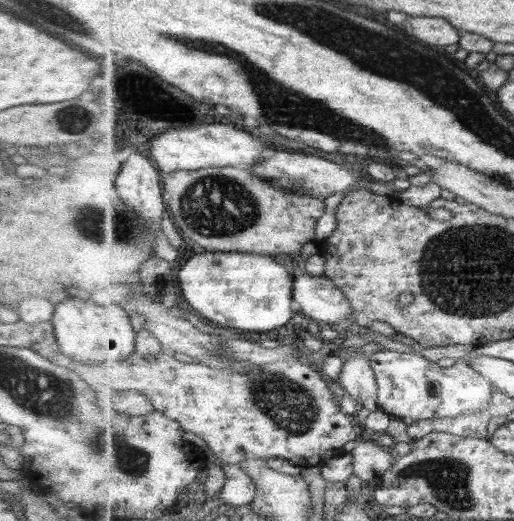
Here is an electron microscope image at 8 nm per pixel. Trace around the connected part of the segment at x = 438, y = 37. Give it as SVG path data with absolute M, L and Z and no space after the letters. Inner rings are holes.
M411 16L401 26L403 32L409 36L415 36L421 43L429 46L443 48L458 44L461 40L459 30L455 30L447 20L443 18L425 18L425 16Z

